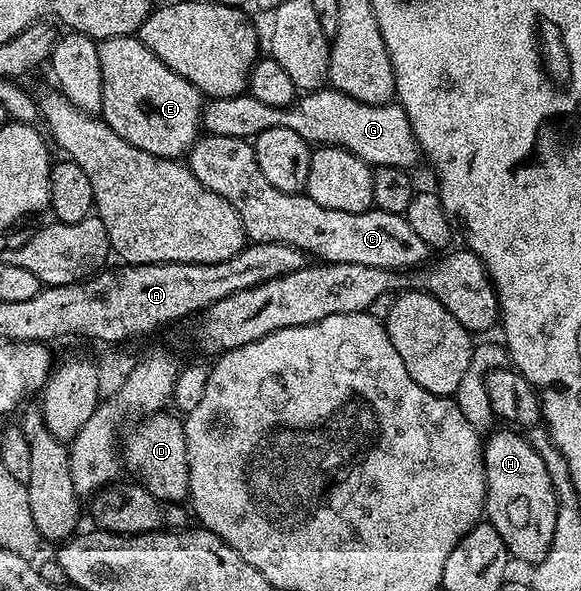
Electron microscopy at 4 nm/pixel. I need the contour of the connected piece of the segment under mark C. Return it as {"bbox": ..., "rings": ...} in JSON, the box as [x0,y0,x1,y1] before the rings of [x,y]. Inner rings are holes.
{"bbox":[185,135,428,270],"rings":[[[204,135],[191,145],[185,163],[201,186],[225,198],[237,210],[248,241],[281,242],[329,264],[414,270],[428,259],[427,244],[417,238],[406,215],[389,214],[377,207],[366,212],[329,210],[305,194],[277,190],[261,174],[254,147],[241,138]]]}

